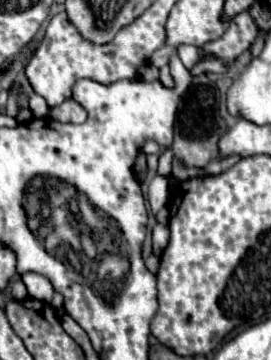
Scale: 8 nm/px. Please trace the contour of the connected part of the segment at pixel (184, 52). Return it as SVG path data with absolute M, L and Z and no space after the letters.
M180 45L176 51L186 69L192 69L200 61L200 49L194 45Z

